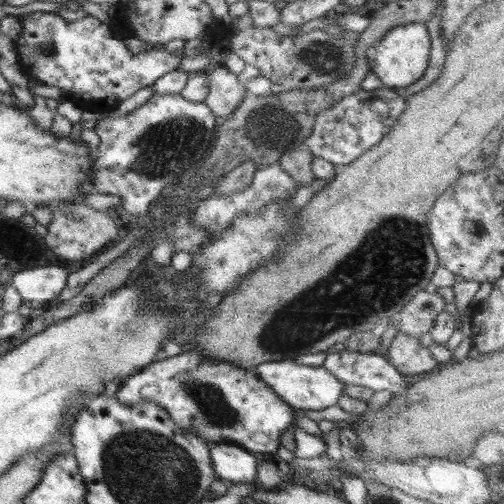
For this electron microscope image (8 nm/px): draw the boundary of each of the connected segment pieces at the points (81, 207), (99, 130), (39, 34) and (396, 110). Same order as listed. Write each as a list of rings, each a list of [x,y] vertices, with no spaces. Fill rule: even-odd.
[[[85,203],[59,204],[59,206],[54,204],[52,210],[52,221],[47,227],[46,244],[54,254],[64,256],[68,260],[88,258],[122,233],[120,222],[114,215],[100,214]]]
[[[178,93],[152,95],[145,104],[125,116],[100,119],[93,128],[100,137],[100,145],[93,161],[92,192],[119,197],[124,210],[135,217],[148,215],[150,204],[161,196],[164,187],[174,184],[208,152],[216,136],[216,117],[206,103],[186,100]]]
[[[35,11],[30,14],[20,15],[22,32],[15,38],[17,55],[20,56],[23,73],[28,79],[39,79],[44,84],[58,86],[68,90],[63,100],[72,100],[79,104],[80,108],[89,109],[96,113],[110,112],[117,108],[123,100],[136,94],[140,88],[151,86],[163,74],[172,72],[179,68],[181,60],[185,57],[184,50],[180,53],[173,53],[168,49],[148,49],[138,54],[132,53],[122,40],[117,39],[112,29],[101,23],[92,15],[83,14],[75,19],[67,19],[55,15],[53,12]]]
[[[381,87],[374,90],[360,90],[345,96],[343,99],[336,101],[330,108],[324,109],[316,115],[312,132],[308,138],[302,143],[315,157],[329,160],[332,164],[340,166],[340,168],[350,164],[356,160],[363,152],[369,148],[376,146],[383,139],[388,131],[396,126],[399,116],[404,112],[406,106],[406,97],[402,97],[396,93],[395,89]]]

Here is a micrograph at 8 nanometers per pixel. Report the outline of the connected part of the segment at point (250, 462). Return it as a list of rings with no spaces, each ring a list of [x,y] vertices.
[[[210,442],[211,466],[223,483],[252,483],[256,481],[256,458],[248,450],[231,443]]]

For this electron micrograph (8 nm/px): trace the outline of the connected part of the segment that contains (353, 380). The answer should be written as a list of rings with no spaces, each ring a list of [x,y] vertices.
[[[380,350],[372,353],[327,353],[322,366],[345,384],[365,386],[374,391],[389,390],[394,395],[406,387],[403,374],[398,372]]]

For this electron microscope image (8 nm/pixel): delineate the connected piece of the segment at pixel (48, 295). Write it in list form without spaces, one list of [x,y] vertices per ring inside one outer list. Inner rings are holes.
[[[36,266],[14,274],[12,286],[24,300],[37,300],[49,304],[57,299],[70,272],[62,266]]]

